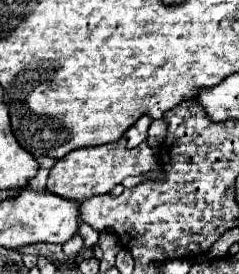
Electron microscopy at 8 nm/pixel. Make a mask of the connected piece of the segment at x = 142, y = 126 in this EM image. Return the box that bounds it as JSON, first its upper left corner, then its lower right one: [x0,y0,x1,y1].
[125,115,151,149]

